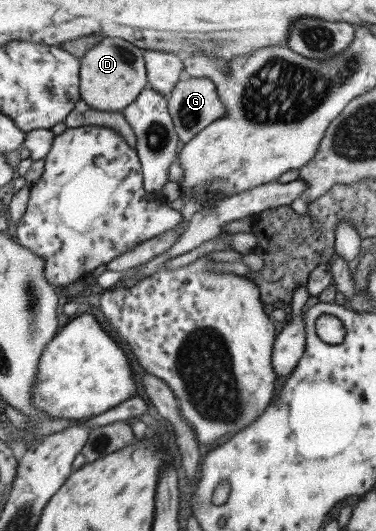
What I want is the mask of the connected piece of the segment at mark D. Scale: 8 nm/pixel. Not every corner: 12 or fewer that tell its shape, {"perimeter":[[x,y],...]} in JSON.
{"perimeter":[[103,38],[78,59],[80,100],[122,113],[147,84],[141,48]]}

